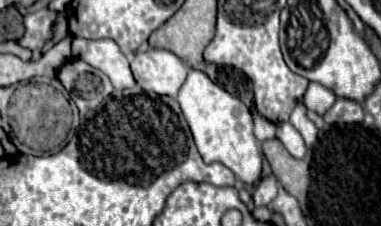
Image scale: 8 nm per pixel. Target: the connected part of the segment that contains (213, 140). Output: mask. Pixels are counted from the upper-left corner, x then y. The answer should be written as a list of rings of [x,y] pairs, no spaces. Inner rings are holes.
[[[191,69],[187,81],[183,83],[177,101],[181,105],[181,111],[189,123],[189,129],[193,133],[195,145],[203,157],[205,163],[219,161],[225,167],[229,167],[237,179],[241,179],[245,185],[255,185],[261,179],[263,169],[263,157],[259,149],[259,141],[253,135],[253,121],[249,109],[233,95],[229,95],[225,89],[215,85],[205,73]]]

